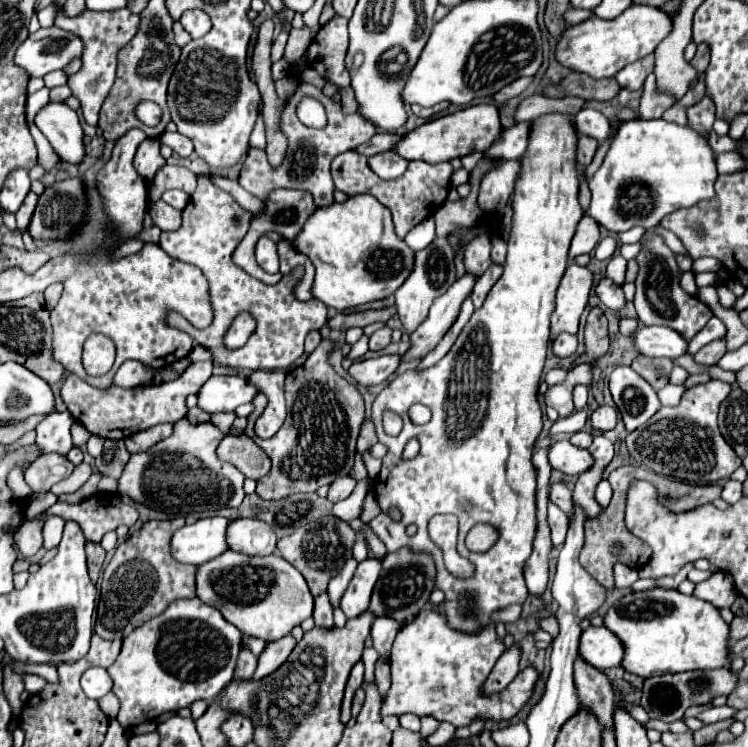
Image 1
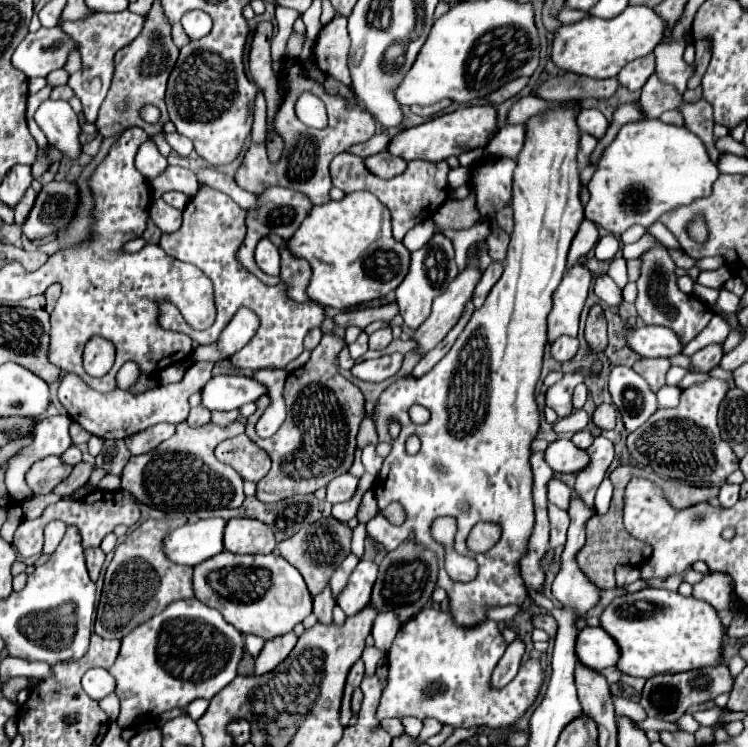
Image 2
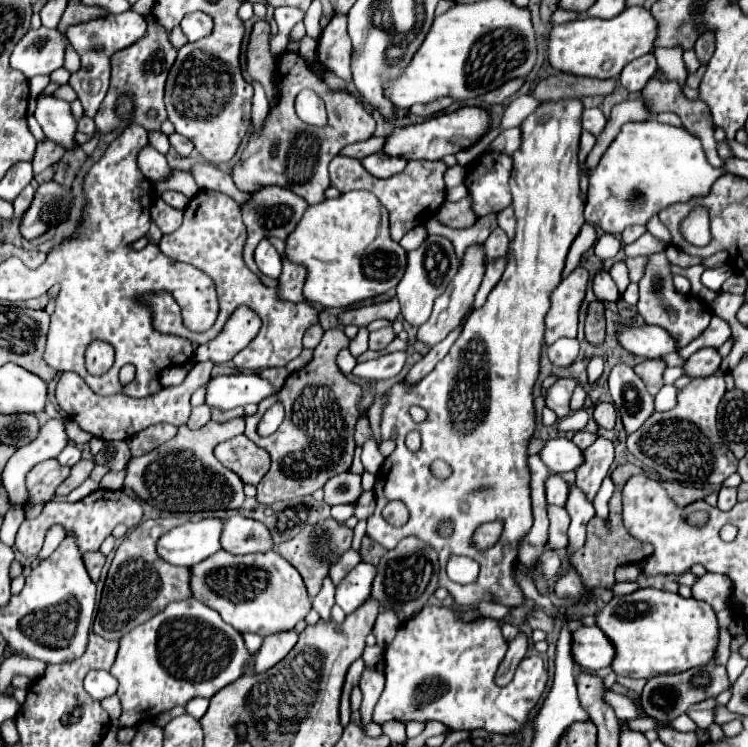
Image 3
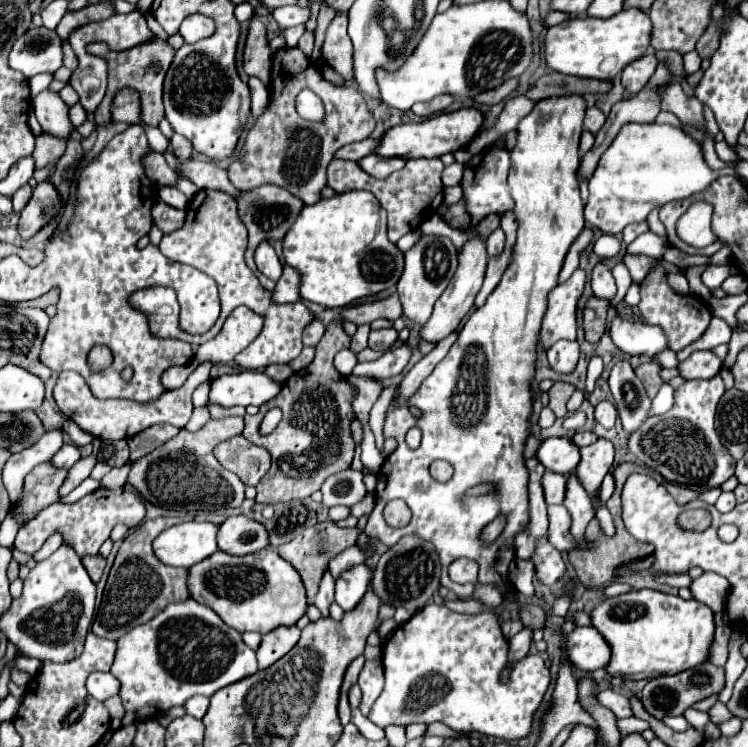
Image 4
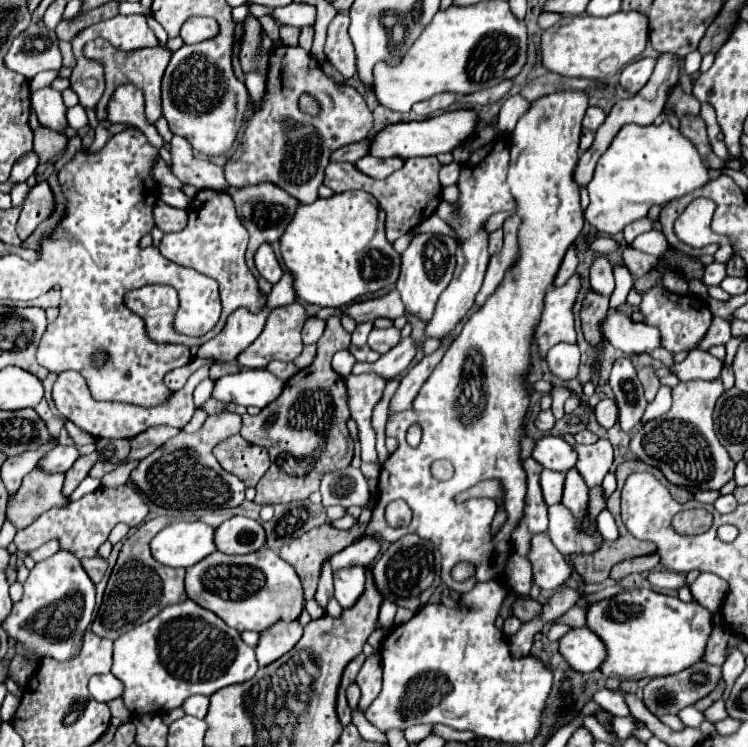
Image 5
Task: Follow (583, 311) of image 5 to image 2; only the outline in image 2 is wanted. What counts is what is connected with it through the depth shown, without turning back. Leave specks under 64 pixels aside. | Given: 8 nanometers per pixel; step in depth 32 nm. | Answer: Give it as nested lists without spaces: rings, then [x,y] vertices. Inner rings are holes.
[[[594,304],[590,308],[590,314],[588,320],[586,320],[586,342],[590,344],[592,350],[600,352],[606,348],[606,318],[604,318],[604,312],[602,312],[602,306],[600,304]]]

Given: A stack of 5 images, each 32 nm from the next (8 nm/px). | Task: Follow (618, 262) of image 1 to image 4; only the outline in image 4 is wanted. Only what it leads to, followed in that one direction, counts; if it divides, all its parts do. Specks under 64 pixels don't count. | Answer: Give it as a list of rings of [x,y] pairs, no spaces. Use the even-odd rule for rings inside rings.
[[[616,264],[614,268],[612,268],[612,274],[614,274],[614,280],[616,280],[616,286],[618,286],[618,290],[616,290],[616,294],[614,294],[614,298],[612,298],[612,306],[618,306],[620,302],[624,302],[624,296],[626,296],[626,292],[628,292],[628,288],[630,288],[630,284],[632,284],[632,278],[630,278],[630,272],[628,272],[628,268],[624,266],[624,264]]]

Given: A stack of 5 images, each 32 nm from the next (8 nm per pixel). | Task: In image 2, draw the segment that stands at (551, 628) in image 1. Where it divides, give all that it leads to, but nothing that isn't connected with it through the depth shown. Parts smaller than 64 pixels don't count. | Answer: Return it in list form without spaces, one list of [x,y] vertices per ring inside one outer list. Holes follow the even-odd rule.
[[[534,614],[534,616],[532,616],[532,626],[534,626],[534,628],[542,628],[542,630],[548,632],[550,636],[556,634],[556,630],[558,630],[558,624],[556,624],[554,616],[550,616],[550,614]]]

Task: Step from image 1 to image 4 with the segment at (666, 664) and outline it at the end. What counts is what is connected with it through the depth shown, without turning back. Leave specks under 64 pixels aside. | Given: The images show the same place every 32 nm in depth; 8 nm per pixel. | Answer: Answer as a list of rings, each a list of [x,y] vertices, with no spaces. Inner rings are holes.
[[[632,590],[614,598],[606,598],[590,612],[592,626],[604,636],[610,646],[610,662],[606,664],[606,672],[610,676],[642,680],[656,678],[664,674],[678,674],[682,670],[692,668],[694,664],[702,664],[708,660],[708,650],[714,638],[714,614],[708,606],[698,600],[682,600],[680,596],[664,594],[658,590]]]

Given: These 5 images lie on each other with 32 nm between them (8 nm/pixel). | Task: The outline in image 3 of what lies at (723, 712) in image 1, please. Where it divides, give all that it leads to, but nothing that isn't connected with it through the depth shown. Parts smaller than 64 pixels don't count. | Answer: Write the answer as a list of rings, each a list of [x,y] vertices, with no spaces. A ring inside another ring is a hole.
[[[688,710],[686,712],[688,716],[690,716],[690,720],[698,726],[698,730],[704,730],[704,728],[708,728],[712,722],[714,722],[714,714],[710,712],[710,710],[706,710],[706,712],[698,712],[698,710]]]

